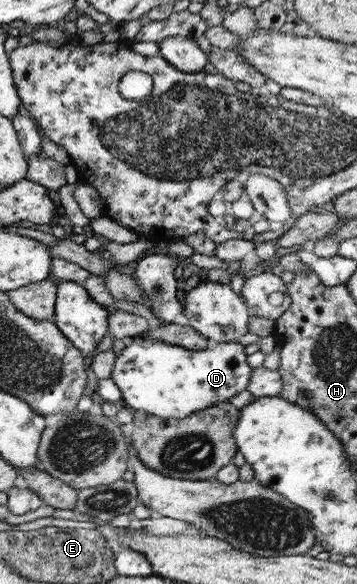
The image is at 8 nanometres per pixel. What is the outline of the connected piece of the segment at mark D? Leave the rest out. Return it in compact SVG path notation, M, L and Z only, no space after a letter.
M144 334L126 340L125 347L115 356L110 373L112 382L121 394L122 405L133 411L142 411L162 418L184 418L214 403L228 401L231 396L244 390L252 368L246 364L243 346L234 341L214 343L204 350L188 350L156 339L143 337Z

